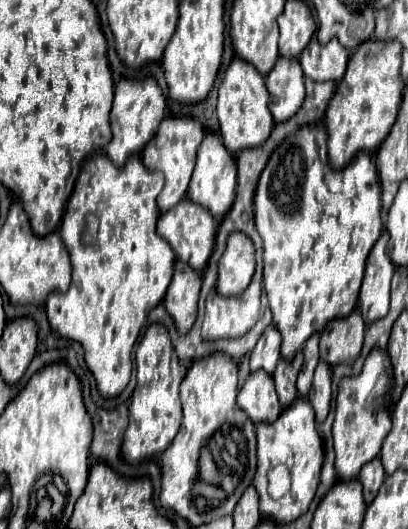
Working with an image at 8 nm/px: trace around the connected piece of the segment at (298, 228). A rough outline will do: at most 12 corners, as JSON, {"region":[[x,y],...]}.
{"region":[[306,125],[254,195],[282,357],[350,315],[380,239],[370,155]]}

